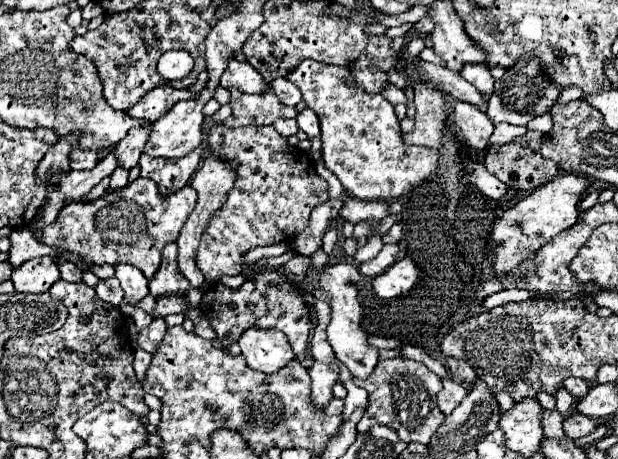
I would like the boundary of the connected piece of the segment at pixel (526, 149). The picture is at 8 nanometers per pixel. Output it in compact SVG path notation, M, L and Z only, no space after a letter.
M528 131L526 135L520 135L506 145L488 147L486 155L484 155L486 169L492 175L496 175L502 183L506 183L510 189L516 189L516 191L522 191L522 193L530 193L534 189L538 189L540 185L544 185L546 181L550 181L558 173L556 163L552 163L552 159L542 157L540 139L542 139L542 133Z

